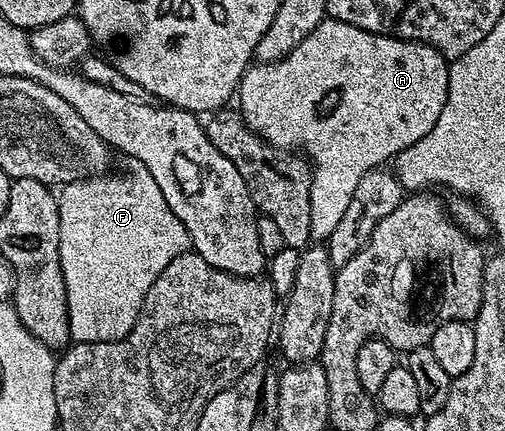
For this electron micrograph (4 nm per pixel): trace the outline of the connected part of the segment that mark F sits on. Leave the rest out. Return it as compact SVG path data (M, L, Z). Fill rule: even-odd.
M135 169L135 174L103 172L93 178L68 182L57 191L60 212L60 268L64 272L64 288L68 304L70 337L77 342L120 341L136 324L142 311L148 288L156 284L156 276L176 260L176 256L191 249L190 237L176 220L176 212L168 208L160 184L152 180L147 170Z

